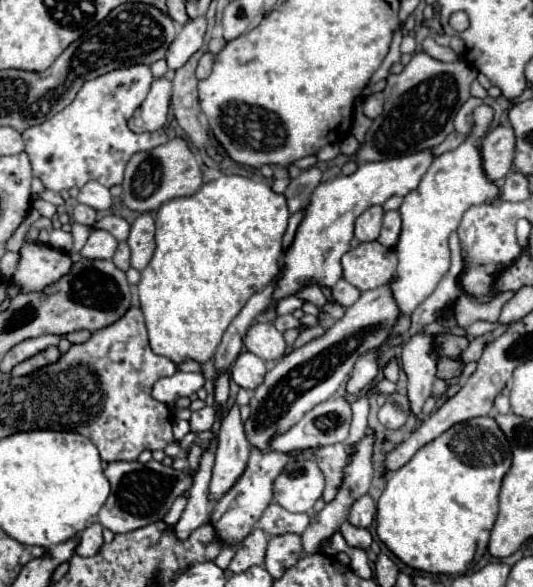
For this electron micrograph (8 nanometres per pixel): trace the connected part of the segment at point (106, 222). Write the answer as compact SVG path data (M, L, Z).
M104 216L94 226L96 228L102 228L102 230L108 230L118 242L126 240L128 234L130 234L130 224L124 218L120 218L120 216Z

